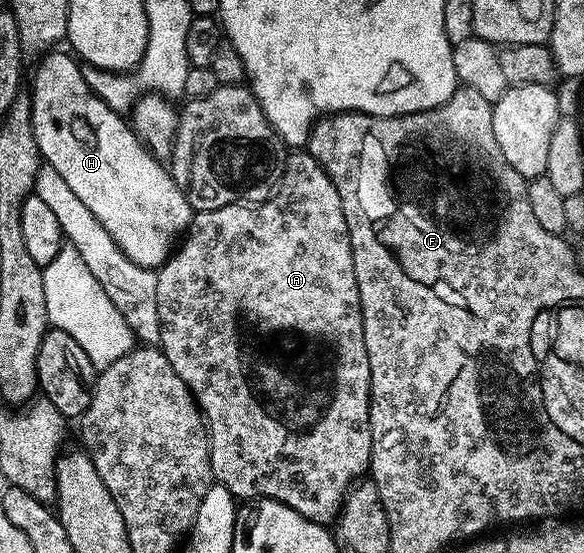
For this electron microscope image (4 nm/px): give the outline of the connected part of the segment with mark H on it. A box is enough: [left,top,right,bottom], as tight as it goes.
[29,51,193,270]

